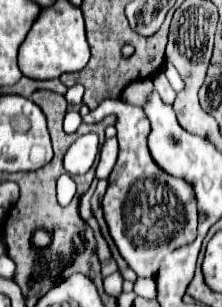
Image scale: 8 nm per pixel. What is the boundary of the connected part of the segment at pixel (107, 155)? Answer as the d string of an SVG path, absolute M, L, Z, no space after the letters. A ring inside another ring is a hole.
M107 139L101 145L101 153L99 153L99 165L97 165L97 179L107 179L113 165L117 161L117 139Z

